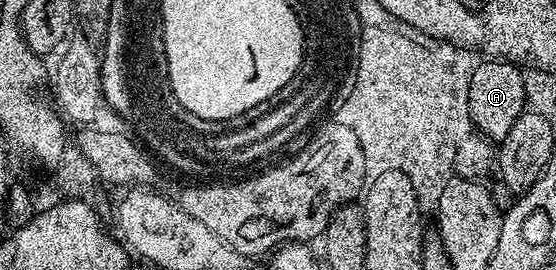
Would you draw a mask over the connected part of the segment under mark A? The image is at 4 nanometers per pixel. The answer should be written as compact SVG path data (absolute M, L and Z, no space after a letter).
M496 51L492 57L479 56L479 65L471 69L471 77L467 77L471 124L488 141L503 141L526 106L528 112L535 113L535 101L528 105L531 89L527 89L527 77L531 77L531 65L512 63L512 52L509 51L504 54L503 51Z

